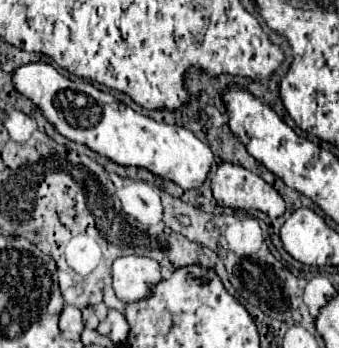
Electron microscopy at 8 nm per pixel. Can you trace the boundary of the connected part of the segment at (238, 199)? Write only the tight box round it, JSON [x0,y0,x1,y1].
[212,165,286,219]

